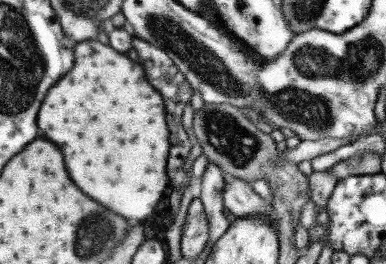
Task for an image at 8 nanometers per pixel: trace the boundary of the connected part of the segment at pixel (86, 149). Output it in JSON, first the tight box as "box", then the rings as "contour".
{"box":[39,40,171,222],"contour":[[[85,40],[76,44],[75,68],[63,80],[59,80],[55,88],[51,88],[51,96],[47,96],[39,112],[39,128],[45,138],[63,148],[63,154],[67,156],[67,170],[71,172],[75,184],[87,192],[87,196],[99,200],[119,216],[143,222],[143,218],[149,218],[157,210],[161,200],[166,200],[165,190],[169,190],[171,184],[167,176],[171,131],[167,126],[163,96],[147,82],[141,64],[117,52],[111,45],[101,44],[99,40]]]}

